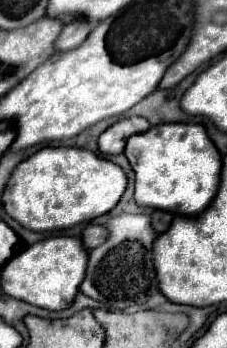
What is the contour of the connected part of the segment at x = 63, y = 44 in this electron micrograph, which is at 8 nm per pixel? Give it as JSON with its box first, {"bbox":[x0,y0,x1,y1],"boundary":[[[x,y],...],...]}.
{"bbox":[56,18,92,50],"boundary":[[[78,18],[70,24],[64,26],[62,34],[58,36],[56,40],[56,48],[58,50],[70,50],[70,48],[76,48],[78,44],[82,44],[86,40],[86,36],[92,32],[92,24],[84,18]]]}

